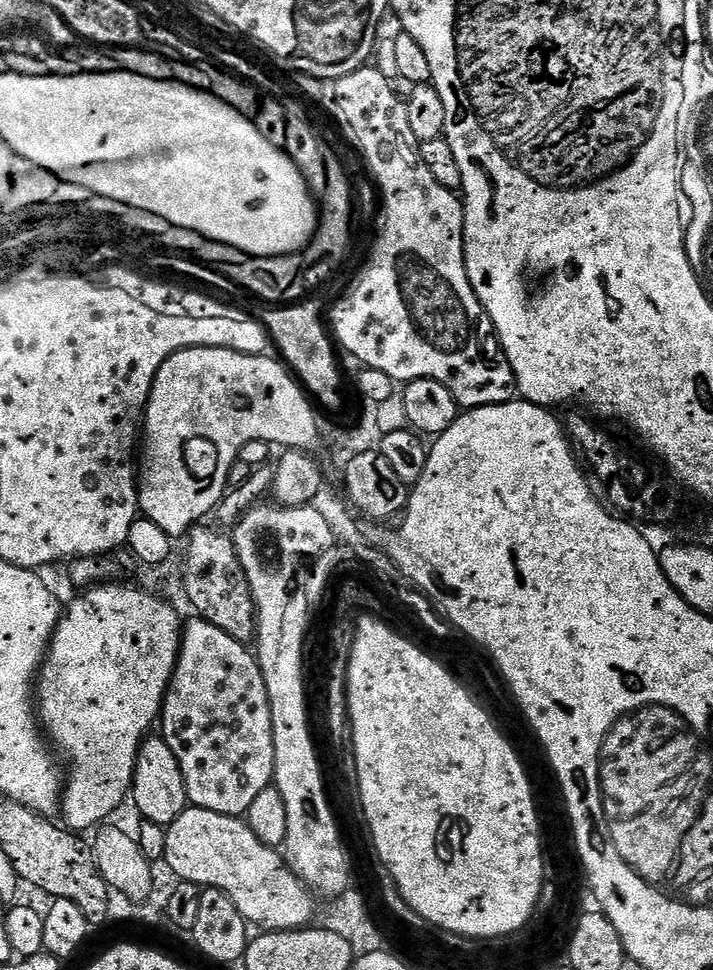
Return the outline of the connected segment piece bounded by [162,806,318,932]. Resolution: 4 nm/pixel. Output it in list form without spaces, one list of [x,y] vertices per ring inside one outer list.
[[[191,806],[185,808],[173,824],[167,825],[162,860],[185,885],[200,884],[201,889],[217,888],[234,898],[234,906],[242,910],[242,918],[246,918],[249,925],[256,927],[257,924],[257,929],[265,932],[291,932],[294,928],[309,927],[315,921],[312,919],[316,916],[317,897],[293,874],[287,859],[273,845],[260,840],[258,834],[250,830],[250,826],[239,816],[214,814],[214,810]]]

